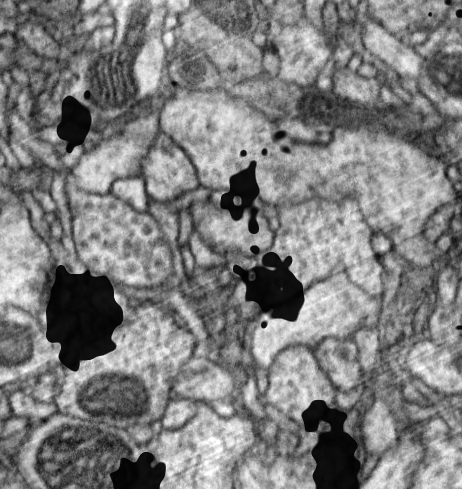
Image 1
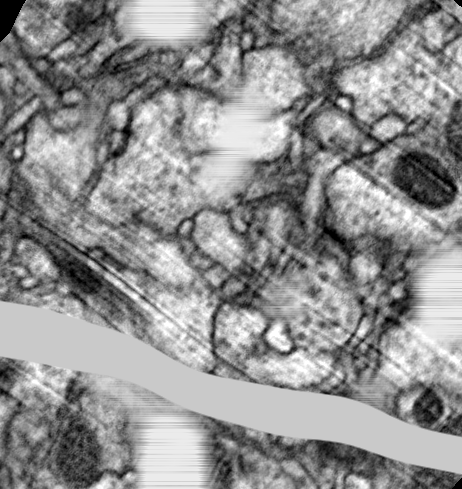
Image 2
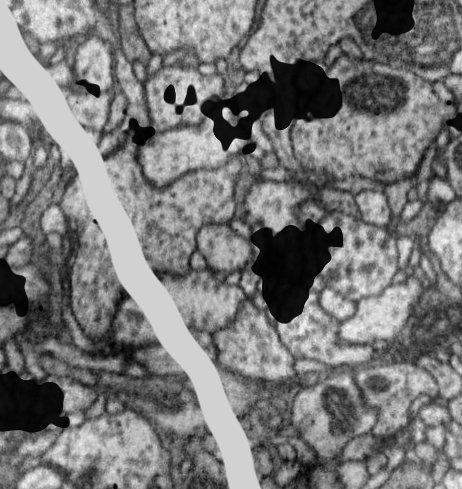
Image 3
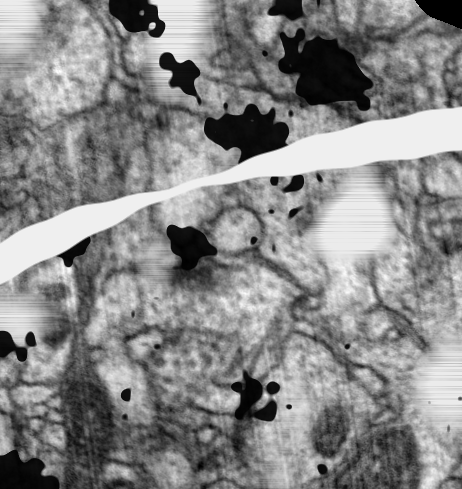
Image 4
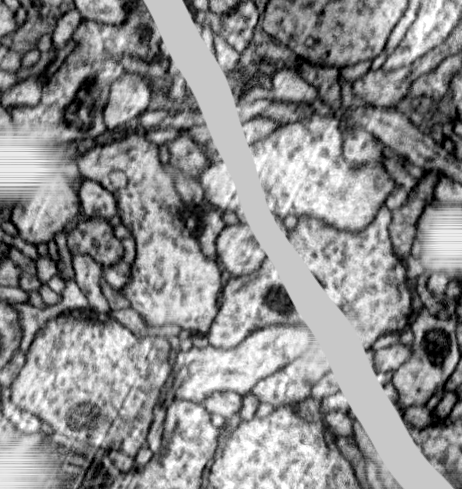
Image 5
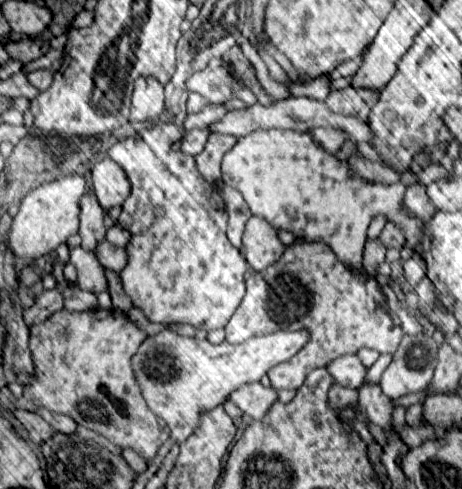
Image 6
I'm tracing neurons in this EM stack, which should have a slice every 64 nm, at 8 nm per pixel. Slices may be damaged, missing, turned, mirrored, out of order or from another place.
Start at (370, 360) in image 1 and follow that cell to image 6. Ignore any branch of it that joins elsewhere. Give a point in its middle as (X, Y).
(289, 479)

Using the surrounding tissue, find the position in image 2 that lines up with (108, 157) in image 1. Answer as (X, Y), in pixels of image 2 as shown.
(275, 373)

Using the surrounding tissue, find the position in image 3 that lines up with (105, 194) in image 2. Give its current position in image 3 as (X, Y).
(85, 291)

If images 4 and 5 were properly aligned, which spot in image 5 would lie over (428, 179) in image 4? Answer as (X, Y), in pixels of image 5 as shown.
(404, 374)

